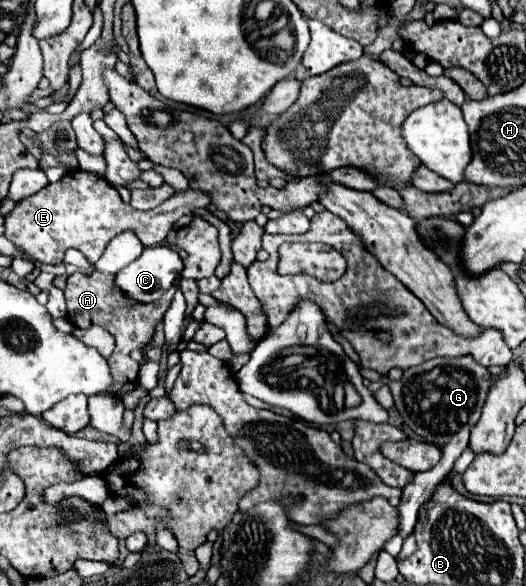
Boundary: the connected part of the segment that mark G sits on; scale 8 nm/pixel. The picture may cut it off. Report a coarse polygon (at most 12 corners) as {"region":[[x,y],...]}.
{"region":[[471,357],[381,377],[441,461],[403,487],[393,557],[465,451],[493,385]]}

